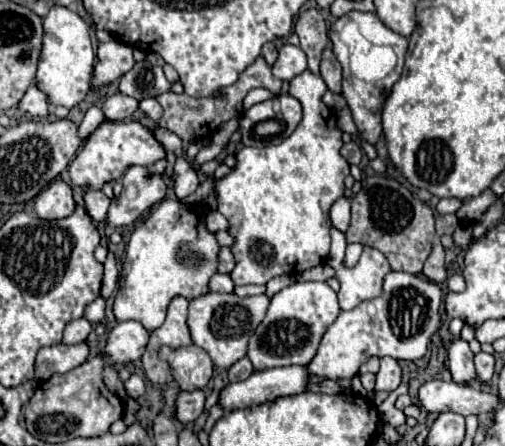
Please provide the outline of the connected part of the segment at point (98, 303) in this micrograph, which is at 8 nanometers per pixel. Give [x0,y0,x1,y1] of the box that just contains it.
[85,297,105,323]

